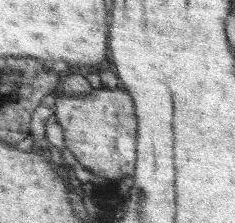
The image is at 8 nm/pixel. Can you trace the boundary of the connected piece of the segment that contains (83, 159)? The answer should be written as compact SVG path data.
M120 86L110 90L107 87L94 89L83 96L57 96L55 101L58 123L63 127L65 148L76 161L100 179L109 178L108 187L94 185L94 198L106 201L117 193L117 182L122 177L134 175L136 161L136 116L132 95L120 91Z

